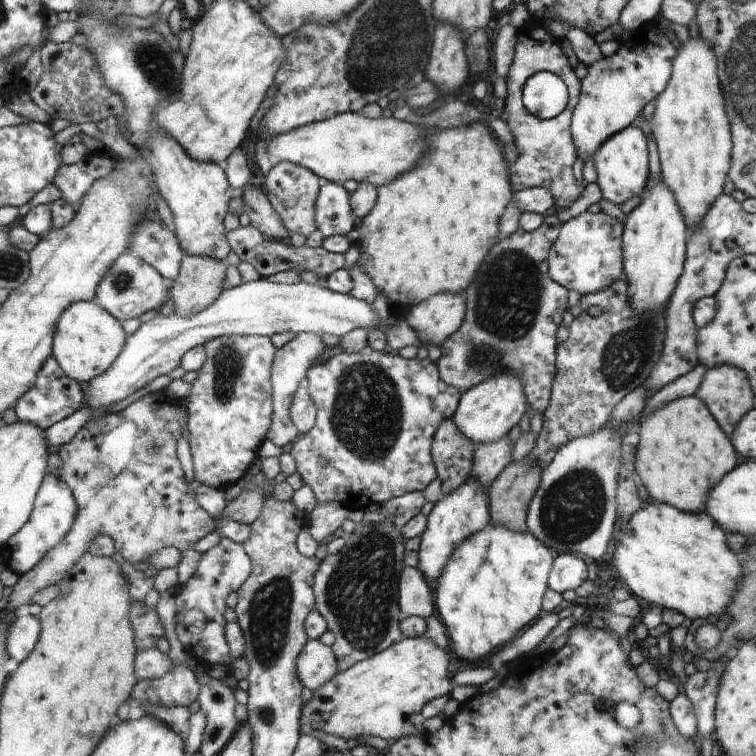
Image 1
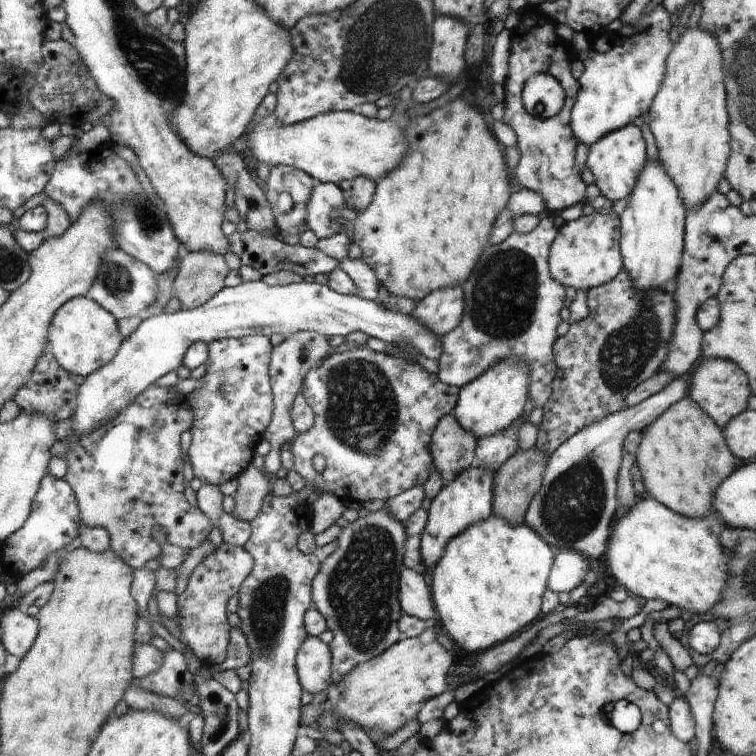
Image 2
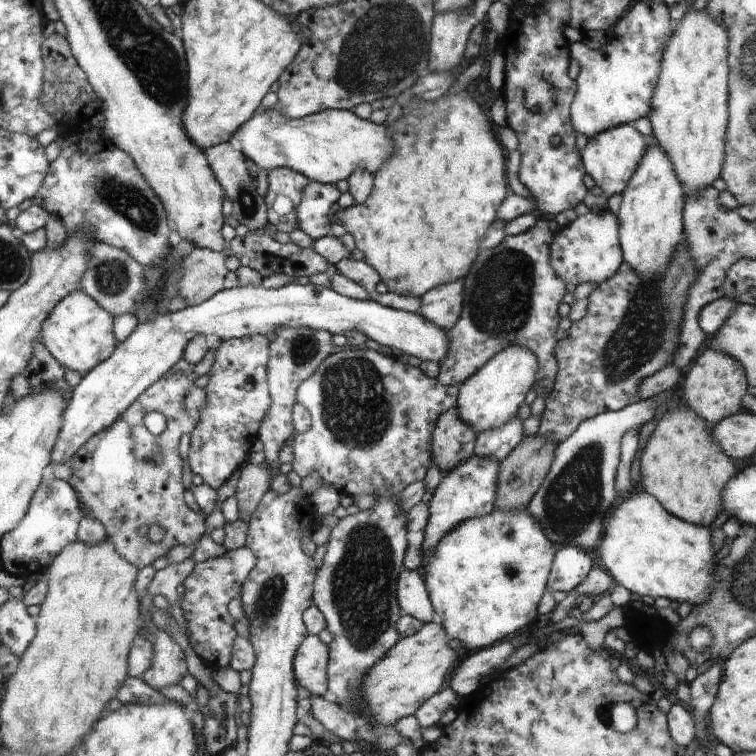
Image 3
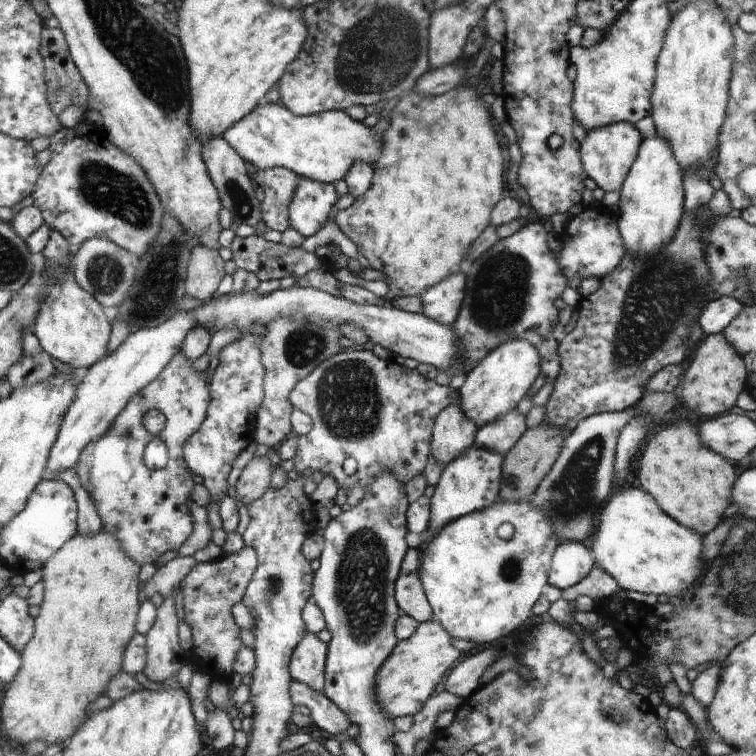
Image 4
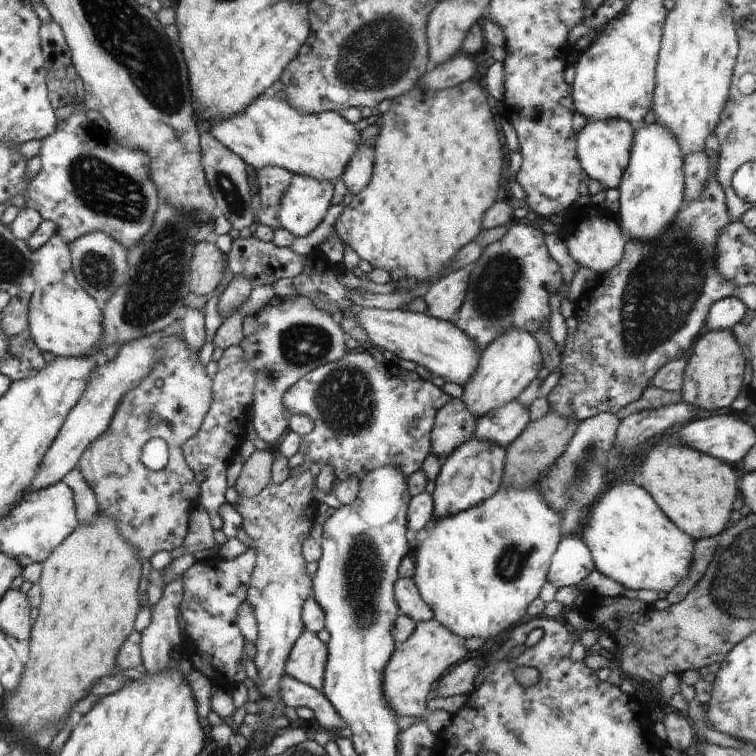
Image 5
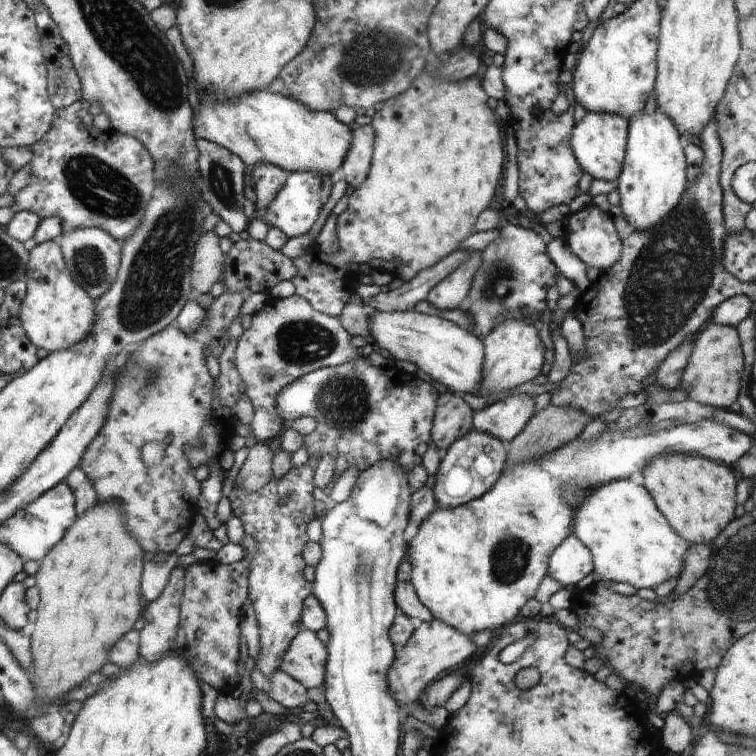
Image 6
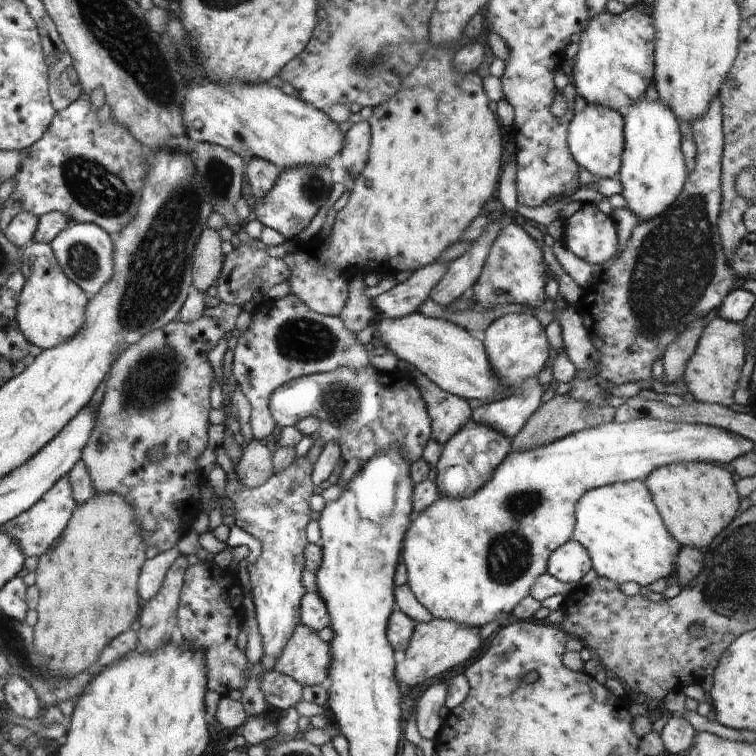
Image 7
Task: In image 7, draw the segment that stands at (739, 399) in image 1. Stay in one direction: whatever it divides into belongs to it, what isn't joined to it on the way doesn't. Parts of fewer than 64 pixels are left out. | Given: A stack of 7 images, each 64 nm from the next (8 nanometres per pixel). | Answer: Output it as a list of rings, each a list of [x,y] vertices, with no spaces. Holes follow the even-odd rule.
[[[717,317],[708,322],[701,335],[687,369],[684,372],[684,381],[688,384],[688,392],[698,403],[715,403],[724,407],[732,407],[732,394],[736,390],[736,382],[740,370],[744,366],[746,348],[744,348],[744,334],[742,326],[735,321],[728,321]]]

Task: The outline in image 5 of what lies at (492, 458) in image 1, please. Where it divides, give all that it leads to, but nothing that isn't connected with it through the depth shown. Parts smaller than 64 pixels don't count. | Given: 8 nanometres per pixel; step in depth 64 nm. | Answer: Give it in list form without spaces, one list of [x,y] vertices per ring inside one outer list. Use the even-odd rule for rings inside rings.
[[[514,400],[478,417],[476,437],[479,440],[494,441],[506,450],[530,422],[529,407]]]

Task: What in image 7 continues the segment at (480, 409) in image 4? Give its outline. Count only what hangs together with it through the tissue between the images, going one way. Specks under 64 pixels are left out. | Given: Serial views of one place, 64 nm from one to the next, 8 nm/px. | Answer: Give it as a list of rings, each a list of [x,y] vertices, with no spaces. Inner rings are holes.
[[[509,313],[494,320],[486,328],[483,344],[487,348],[493,371],[506,386],[517,385],[528,378],[536,377],[544,368],[551,346],[546,336],[547,332],[544,332],[534,314]]]

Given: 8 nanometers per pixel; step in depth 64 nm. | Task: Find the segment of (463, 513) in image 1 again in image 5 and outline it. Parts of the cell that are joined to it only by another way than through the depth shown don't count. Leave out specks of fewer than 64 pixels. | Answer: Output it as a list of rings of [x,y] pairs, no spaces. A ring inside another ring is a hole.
[[[472,437],[467,443],[460,444],[442,461],[441,470],[435,479],[436,489],[431,495],[434,504],[435,518],[463,512],[476,504],[484,503],[502,486],[507,452],[502,445],[494,441],[479,440]]]

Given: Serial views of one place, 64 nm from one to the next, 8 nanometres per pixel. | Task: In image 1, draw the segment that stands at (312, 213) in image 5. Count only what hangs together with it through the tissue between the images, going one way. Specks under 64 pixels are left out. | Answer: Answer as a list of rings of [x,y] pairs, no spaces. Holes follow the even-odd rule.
[[[324,183],[315,203],[317,231],[326,239],[334,234],[347,235],[355,227],[350,208],[350,194],[337,183]]]

